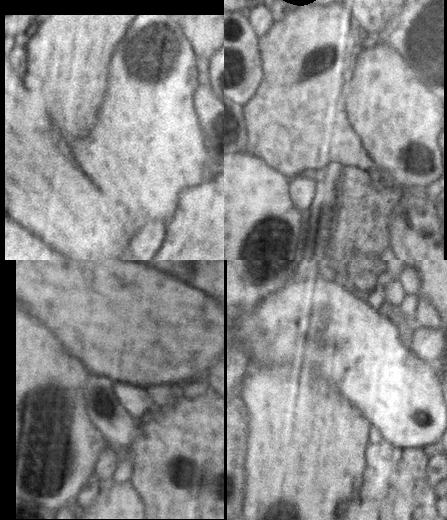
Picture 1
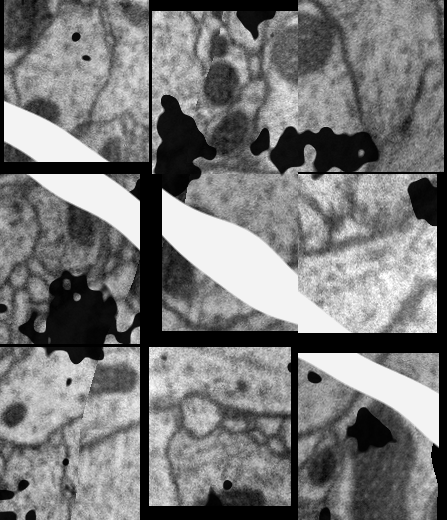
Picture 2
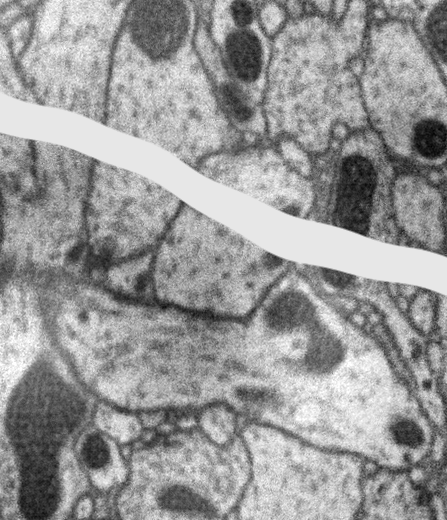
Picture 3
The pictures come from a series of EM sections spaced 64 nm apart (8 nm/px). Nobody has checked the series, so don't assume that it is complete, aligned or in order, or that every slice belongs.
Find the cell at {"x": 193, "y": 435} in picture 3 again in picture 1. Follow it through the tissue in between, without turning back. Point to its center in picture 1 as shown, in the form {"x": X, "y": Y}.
{"x": 195, "y": 463}

